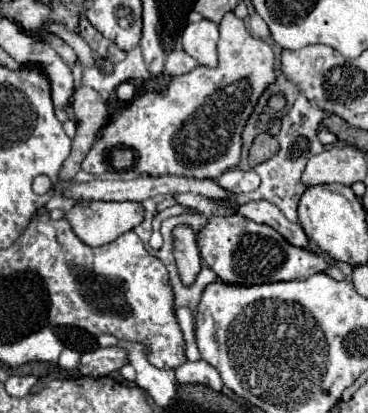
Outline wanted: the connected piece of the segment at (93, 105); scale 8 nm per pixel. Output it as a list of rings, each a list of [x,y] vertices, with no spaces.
[[[80,87],[74,91],[74,121],[78,125],[76,137],[72,139],[72,153],[64,161],[58,177],[60,181],[72,181],[74,175],[80,171],[82,159],[88,155],[96,131],[108,121],[108,103],[102,101],[102,97],[90,89],[90,87]]]

